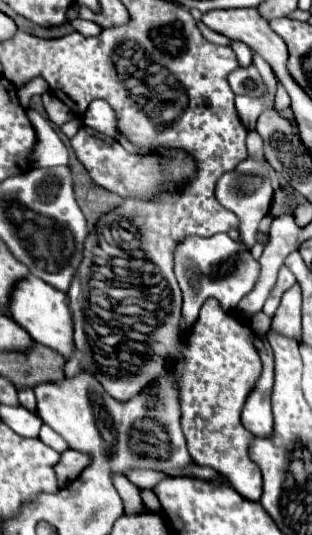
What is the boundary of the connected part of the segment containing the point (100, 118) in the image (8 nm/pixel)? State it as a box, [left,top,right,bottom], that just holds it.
[82,99,138,155]

